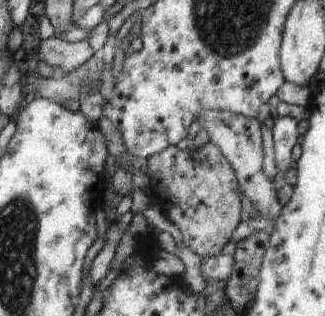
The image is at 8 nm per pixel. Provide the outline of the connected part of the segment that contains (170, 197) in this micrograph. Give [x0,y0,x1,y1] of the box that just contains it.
[147,141,244,261]

